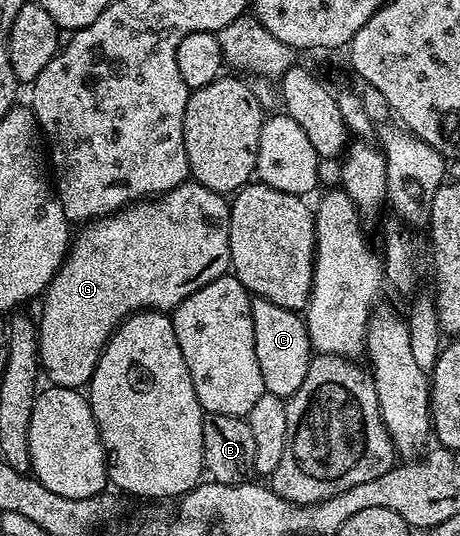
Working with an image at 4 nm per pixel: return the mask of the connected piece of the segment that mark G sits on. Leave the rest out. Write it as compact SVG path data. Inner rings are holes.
M186 181L175 189L171 189L165 195L154 198L152 201L138 201L128 207L122 207L113 215L104 215L101 219L95 219L92 223L84 224L81 231L72 236L71 246L65 262L55 273L55 277L45 288L45 294L40 300L41 319L39 315L39 334L37 336L37 350L39 352L39 367L49 378L48 382L55 387L72 387L81 389L89 382L89 378L95 373L95 365L101 356L101 350L107 345L107 341L113 336L118 325L123 320L134 315L137 311L163 311L172 312L174 307L178 307L191 293L198 291L203 285L215 281L221 275L230 270L229 266L229 203L226 196L215 193L207 189L196 181Z

